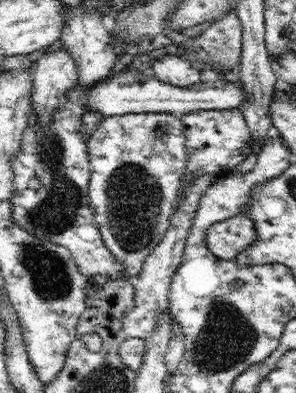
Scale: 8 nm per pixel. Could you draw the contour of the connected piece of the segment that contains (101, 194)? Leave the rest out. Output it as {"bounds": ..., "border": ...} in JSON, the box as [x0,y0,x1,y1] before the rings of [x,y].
{"bounds":[87,113,187,275],"border":[[[135,113],[103,118],[87,140],[90,177],[88,194],[101,239],[117,261],[125,264],[125,275],[139,275],[147,256],[159,245],[178,205],[181,181],[187,171],[183,123],[169,113]]]}

